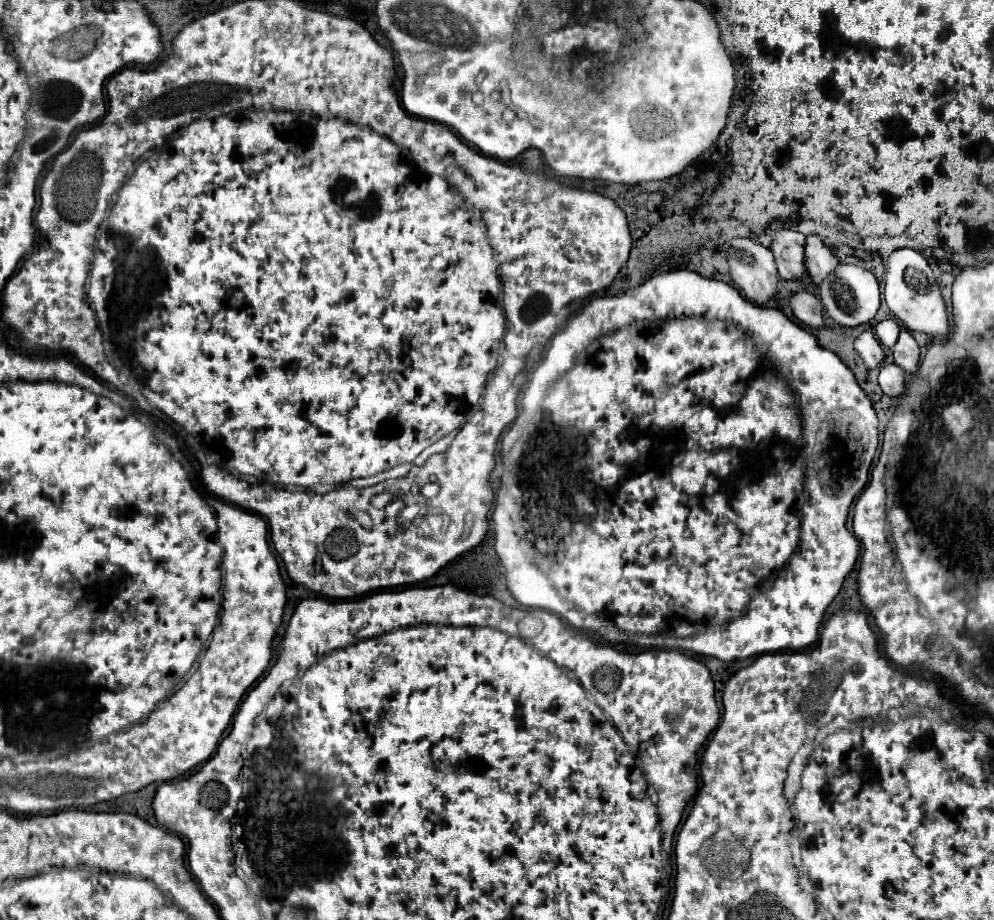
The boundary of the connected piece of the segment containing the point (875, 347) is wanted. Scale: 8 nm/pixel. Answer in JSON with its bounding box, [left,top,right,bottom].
[855,330,883,368]

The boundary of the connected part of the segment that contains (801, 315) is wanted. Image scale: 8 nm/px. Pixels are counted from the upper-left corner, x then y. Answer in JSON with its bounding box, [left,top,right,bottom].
[789,292,823,328]

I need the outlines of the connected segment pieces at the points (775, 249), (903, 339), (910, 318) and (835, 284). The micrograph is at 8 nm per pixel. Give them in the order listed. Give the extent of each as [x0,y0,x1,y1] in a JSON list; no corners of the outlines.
[[771,228,805,280],[893,330,919,372],[885,248,949,336],[819,262,881,326]]

